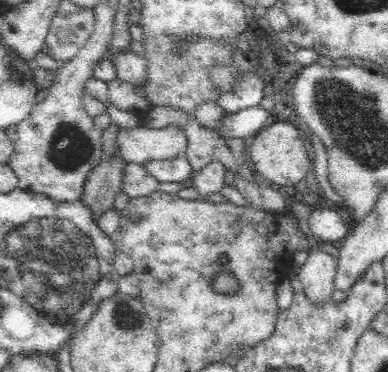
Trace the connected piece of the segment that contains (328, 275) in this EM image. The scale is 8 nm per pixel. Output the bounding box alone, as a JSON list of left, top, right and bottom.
[297,249,338,305]

